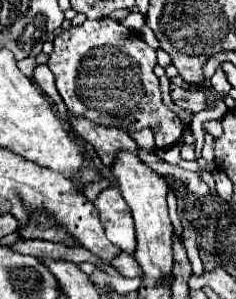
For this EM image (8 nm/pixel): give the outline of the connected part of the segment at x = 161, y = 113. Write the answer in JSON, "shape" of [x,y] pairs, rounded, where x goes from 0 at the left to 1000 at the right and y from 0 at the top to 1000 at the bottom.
{"shape":[[[466,57],[356,70],[347,84],[237,117],[229,171],[203,197],[246,311],[263,318],[288,371],[373,391],[398,411],[508,425],[525,438],[661,425],[661,492],[686,498],[763,465],[771,405],[686,344],[678,278],[644,237],[653,217],[661,171],[568,104]]]}

